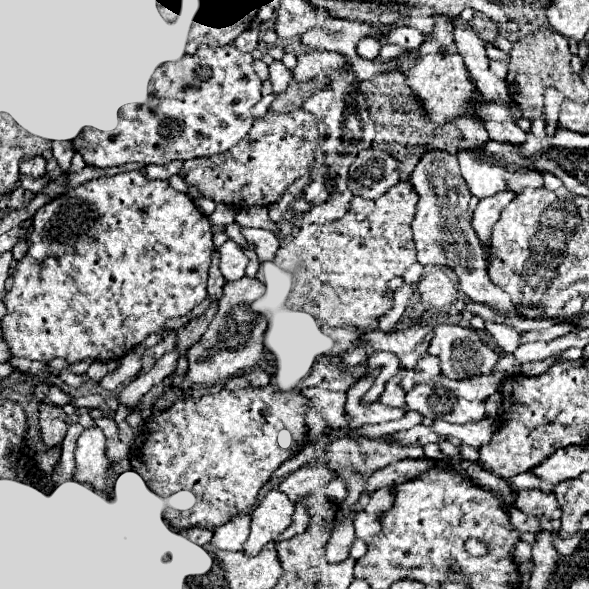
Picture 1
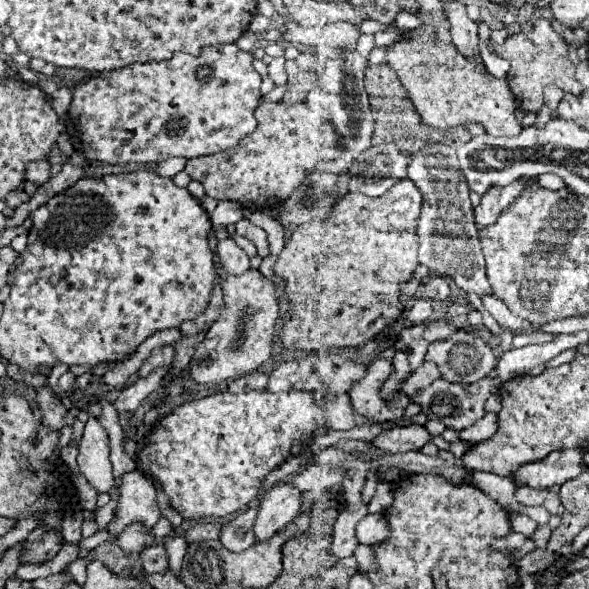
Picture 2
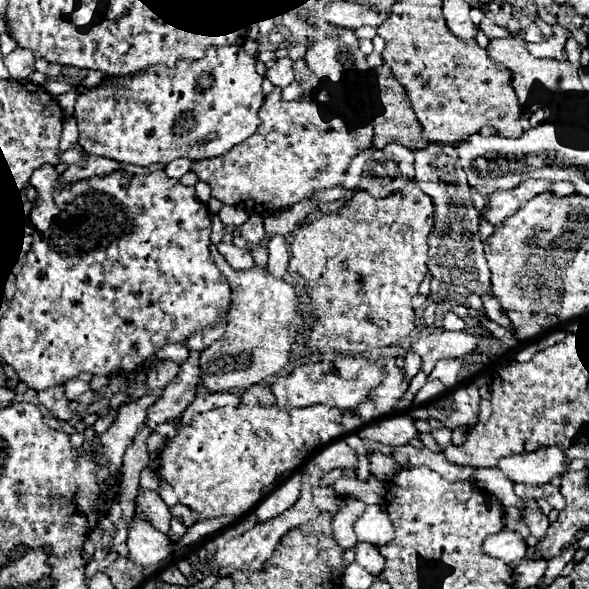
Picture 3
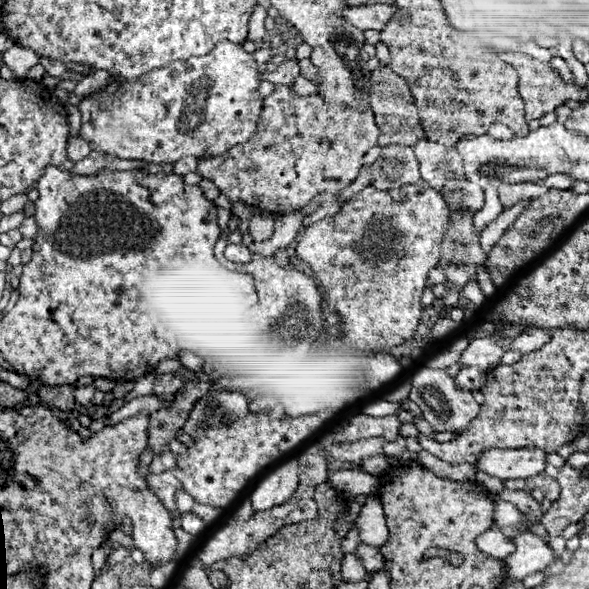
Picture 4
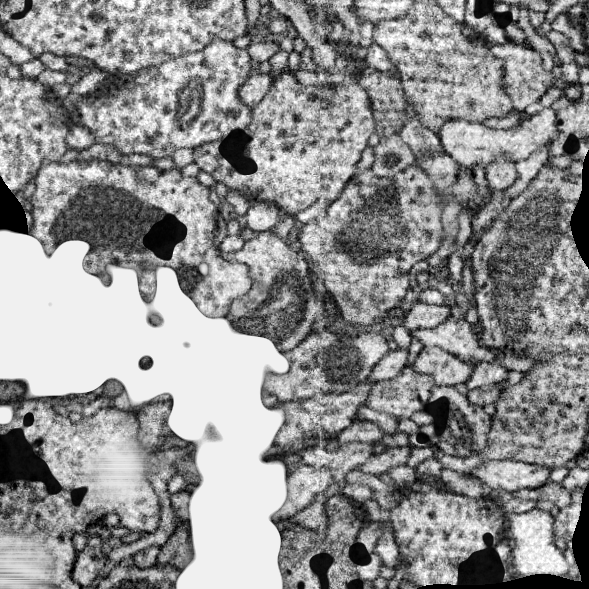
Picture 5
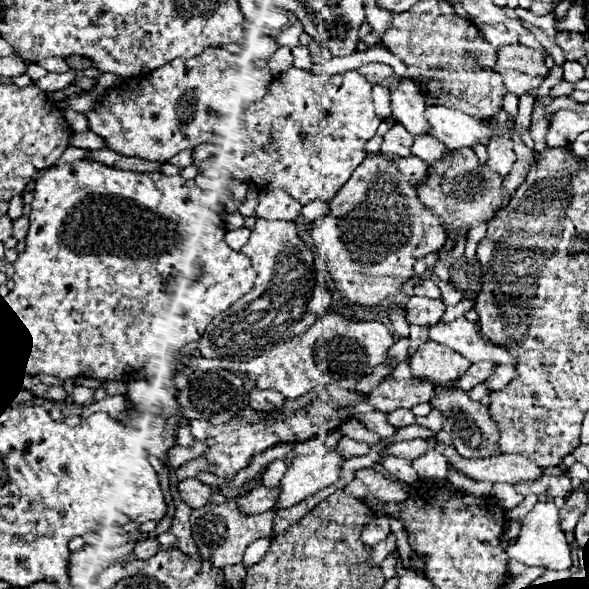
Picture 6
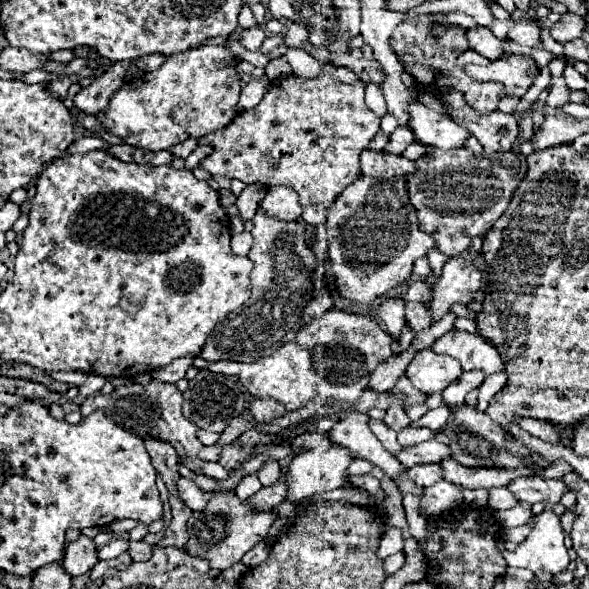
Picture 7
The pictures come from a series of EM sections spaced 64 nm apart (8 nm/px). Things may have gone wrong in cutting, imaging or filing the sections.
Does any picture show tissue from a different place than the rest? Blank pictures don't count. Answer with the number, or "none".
none

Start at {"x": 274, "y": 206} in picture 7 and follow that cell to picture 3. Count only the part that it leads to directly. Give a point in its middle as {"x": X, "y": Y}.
{"x": 253, "y": 231}

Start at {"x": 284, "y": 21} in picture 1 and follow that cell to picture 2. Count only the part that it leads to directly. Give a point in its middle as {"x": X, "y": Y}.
{"x": 306, "y": 10}

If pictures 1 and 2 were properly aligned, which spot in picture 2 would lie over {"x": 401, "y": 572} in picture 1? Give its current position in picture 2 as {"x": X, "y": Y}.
{"x": 401, "y": 572}

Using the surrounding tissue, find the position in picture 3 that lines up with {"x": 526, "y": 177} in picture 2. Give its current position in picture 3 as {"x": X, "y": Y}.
{"x": 531, "y": 185}

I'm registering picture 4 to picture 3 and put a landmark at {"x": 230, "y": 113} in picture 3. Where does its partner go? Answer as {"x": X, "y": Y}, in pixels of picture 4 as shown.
{"x": 232, "y": 114}

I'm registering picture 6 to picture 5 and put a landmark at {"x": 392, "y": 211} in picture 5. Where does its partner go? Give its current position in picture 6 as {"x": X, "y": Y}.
{"x": 394, "y": 205}

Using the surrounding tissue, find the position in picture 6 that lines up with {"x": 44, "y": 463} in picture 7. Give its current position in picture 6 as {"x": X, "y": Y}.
{"x": 42, "y": 469}

